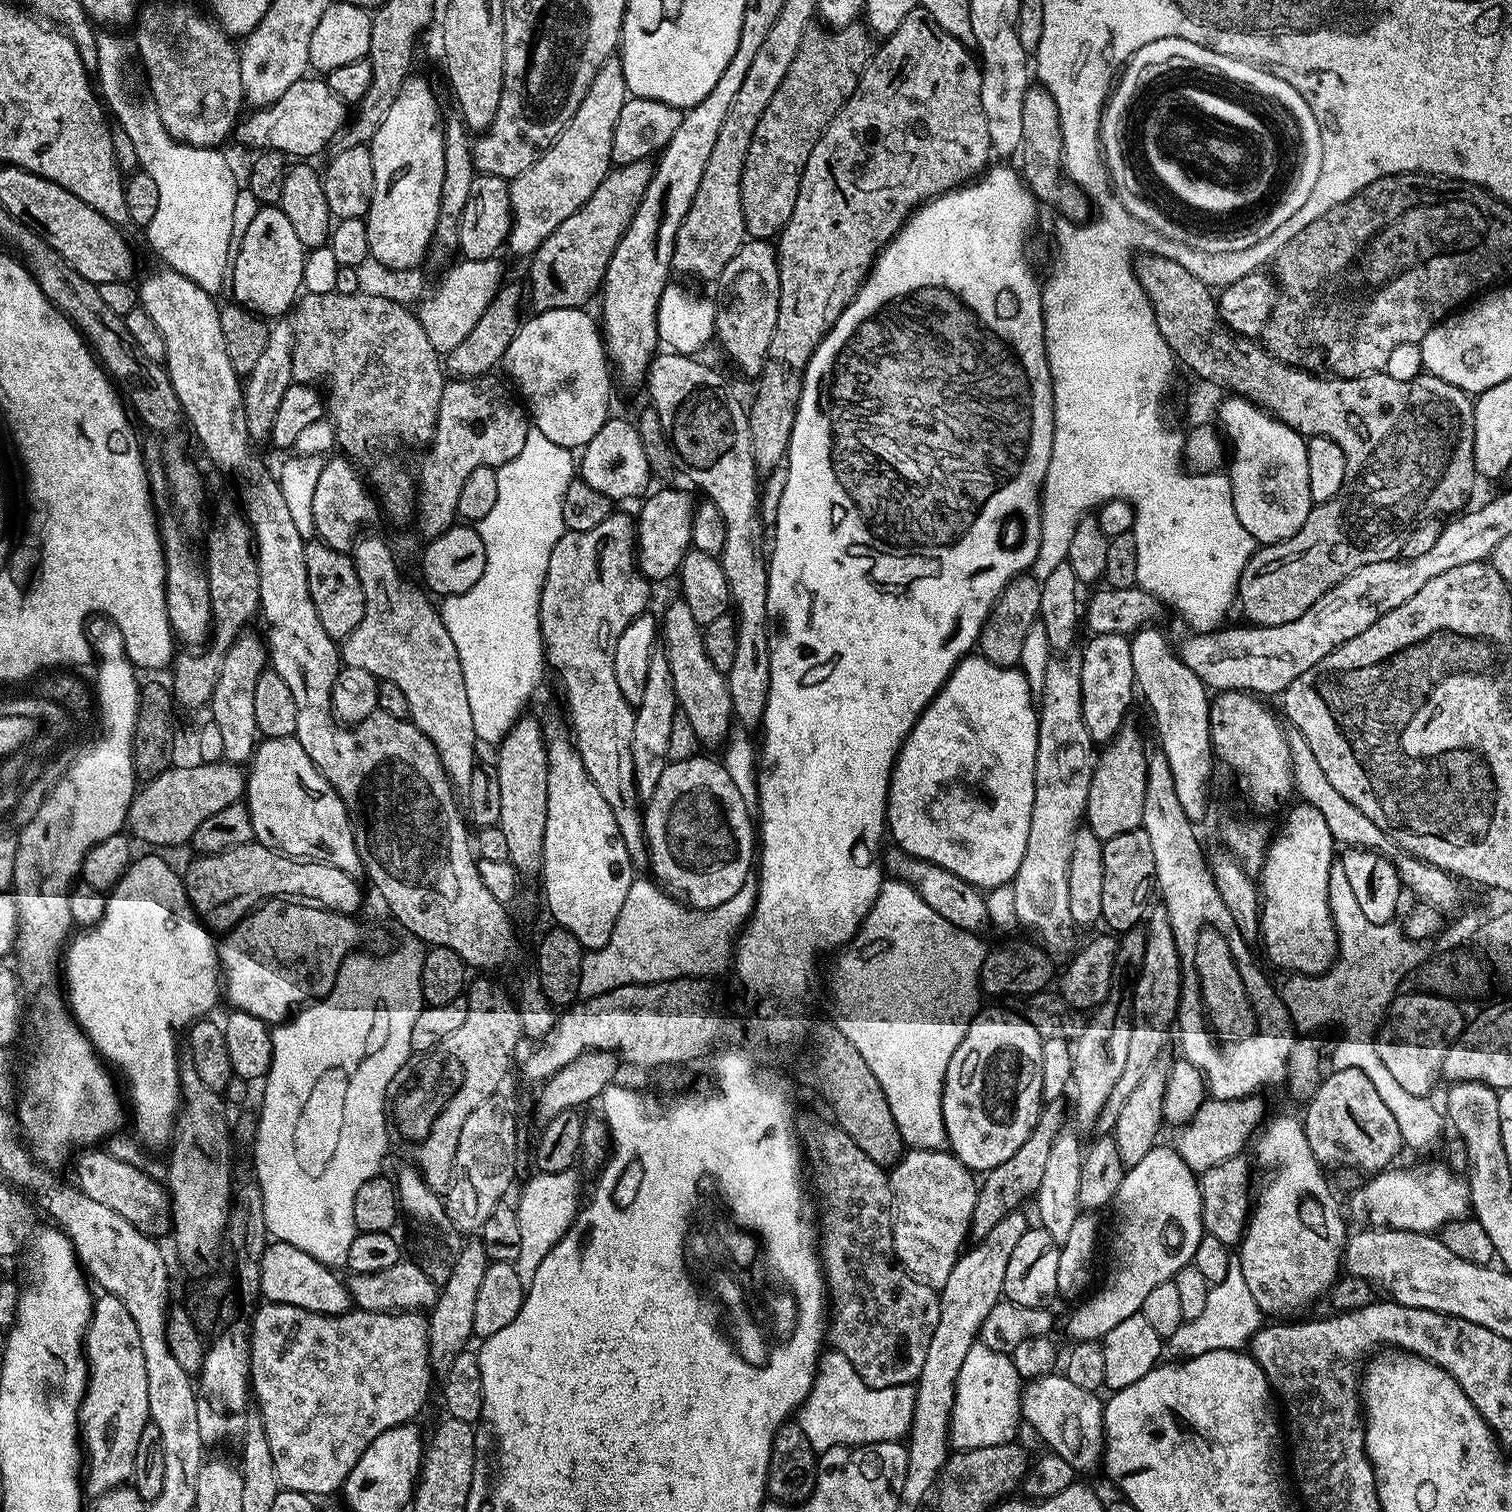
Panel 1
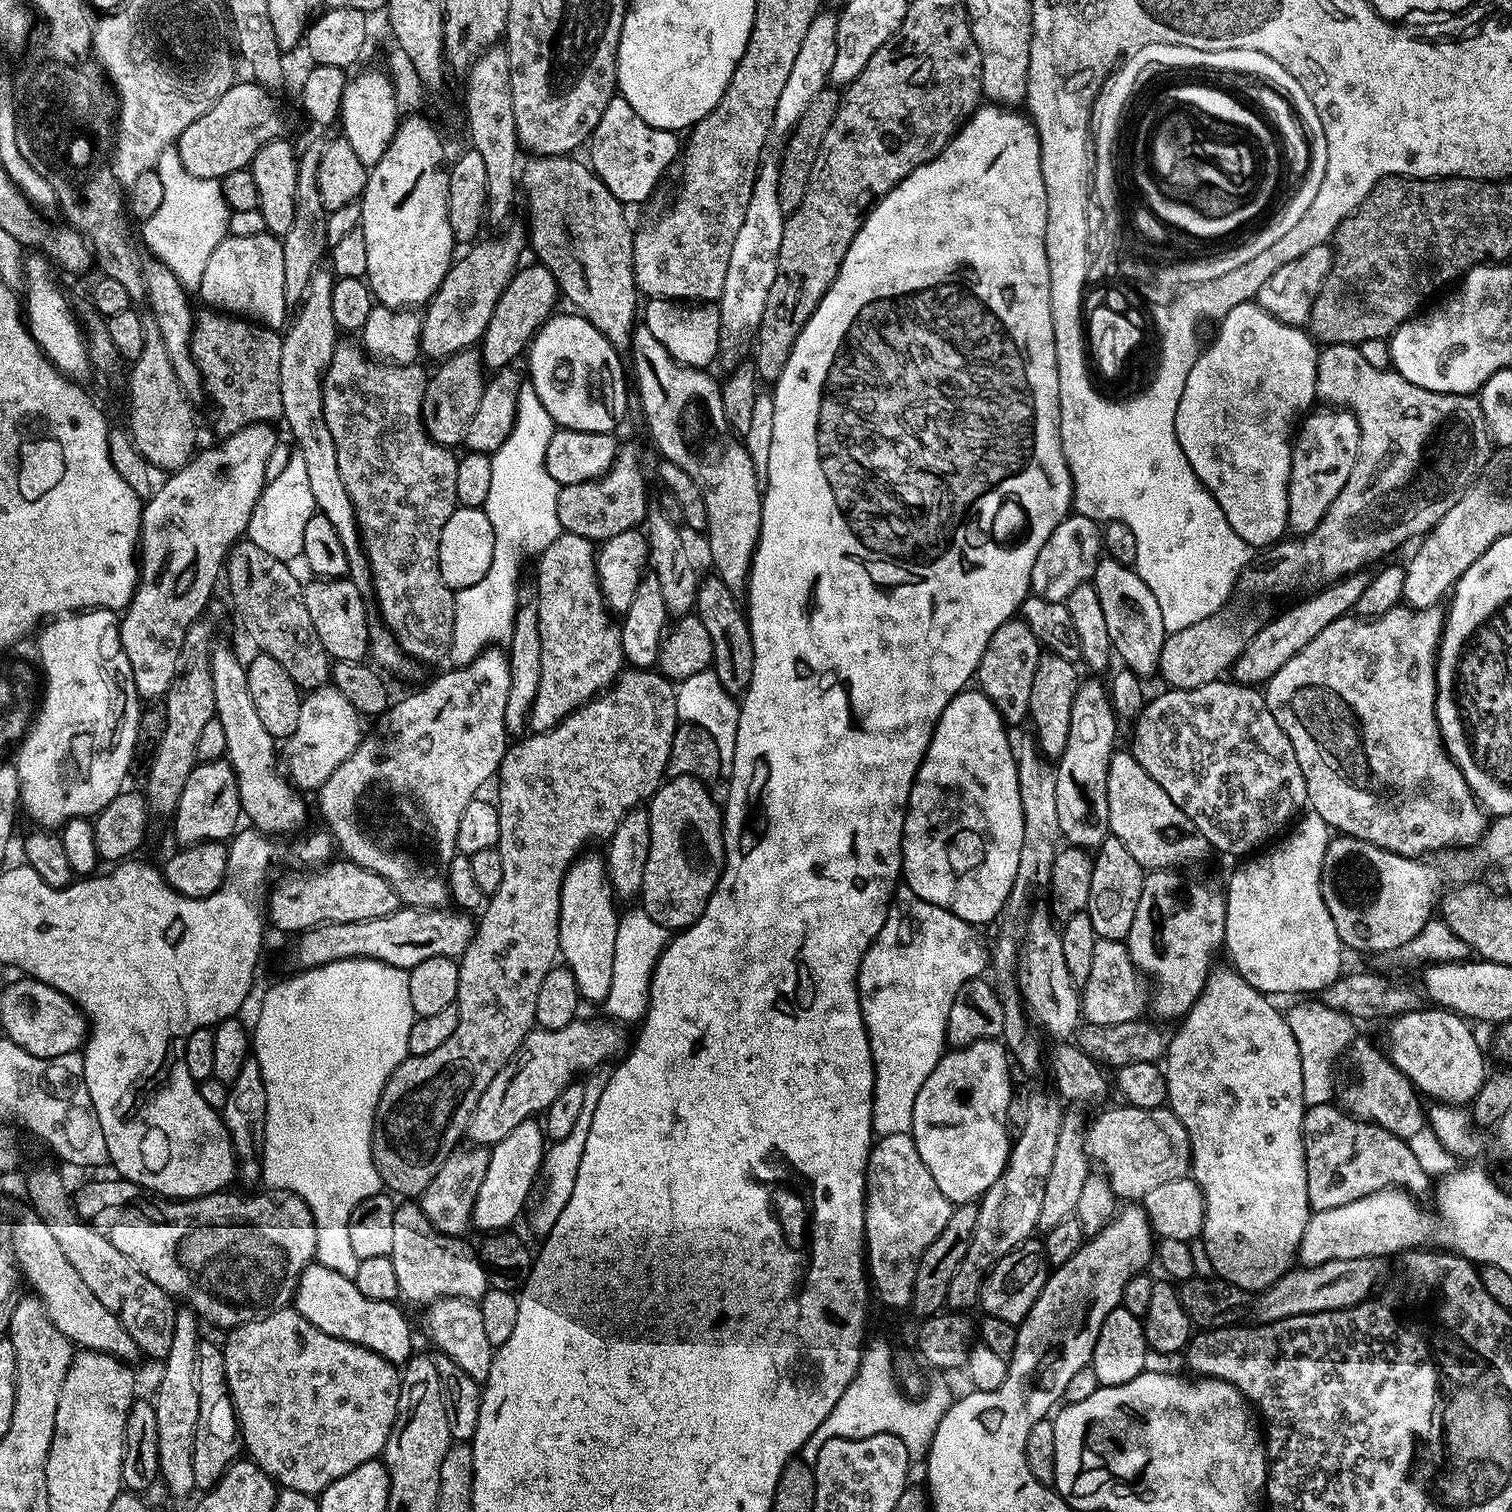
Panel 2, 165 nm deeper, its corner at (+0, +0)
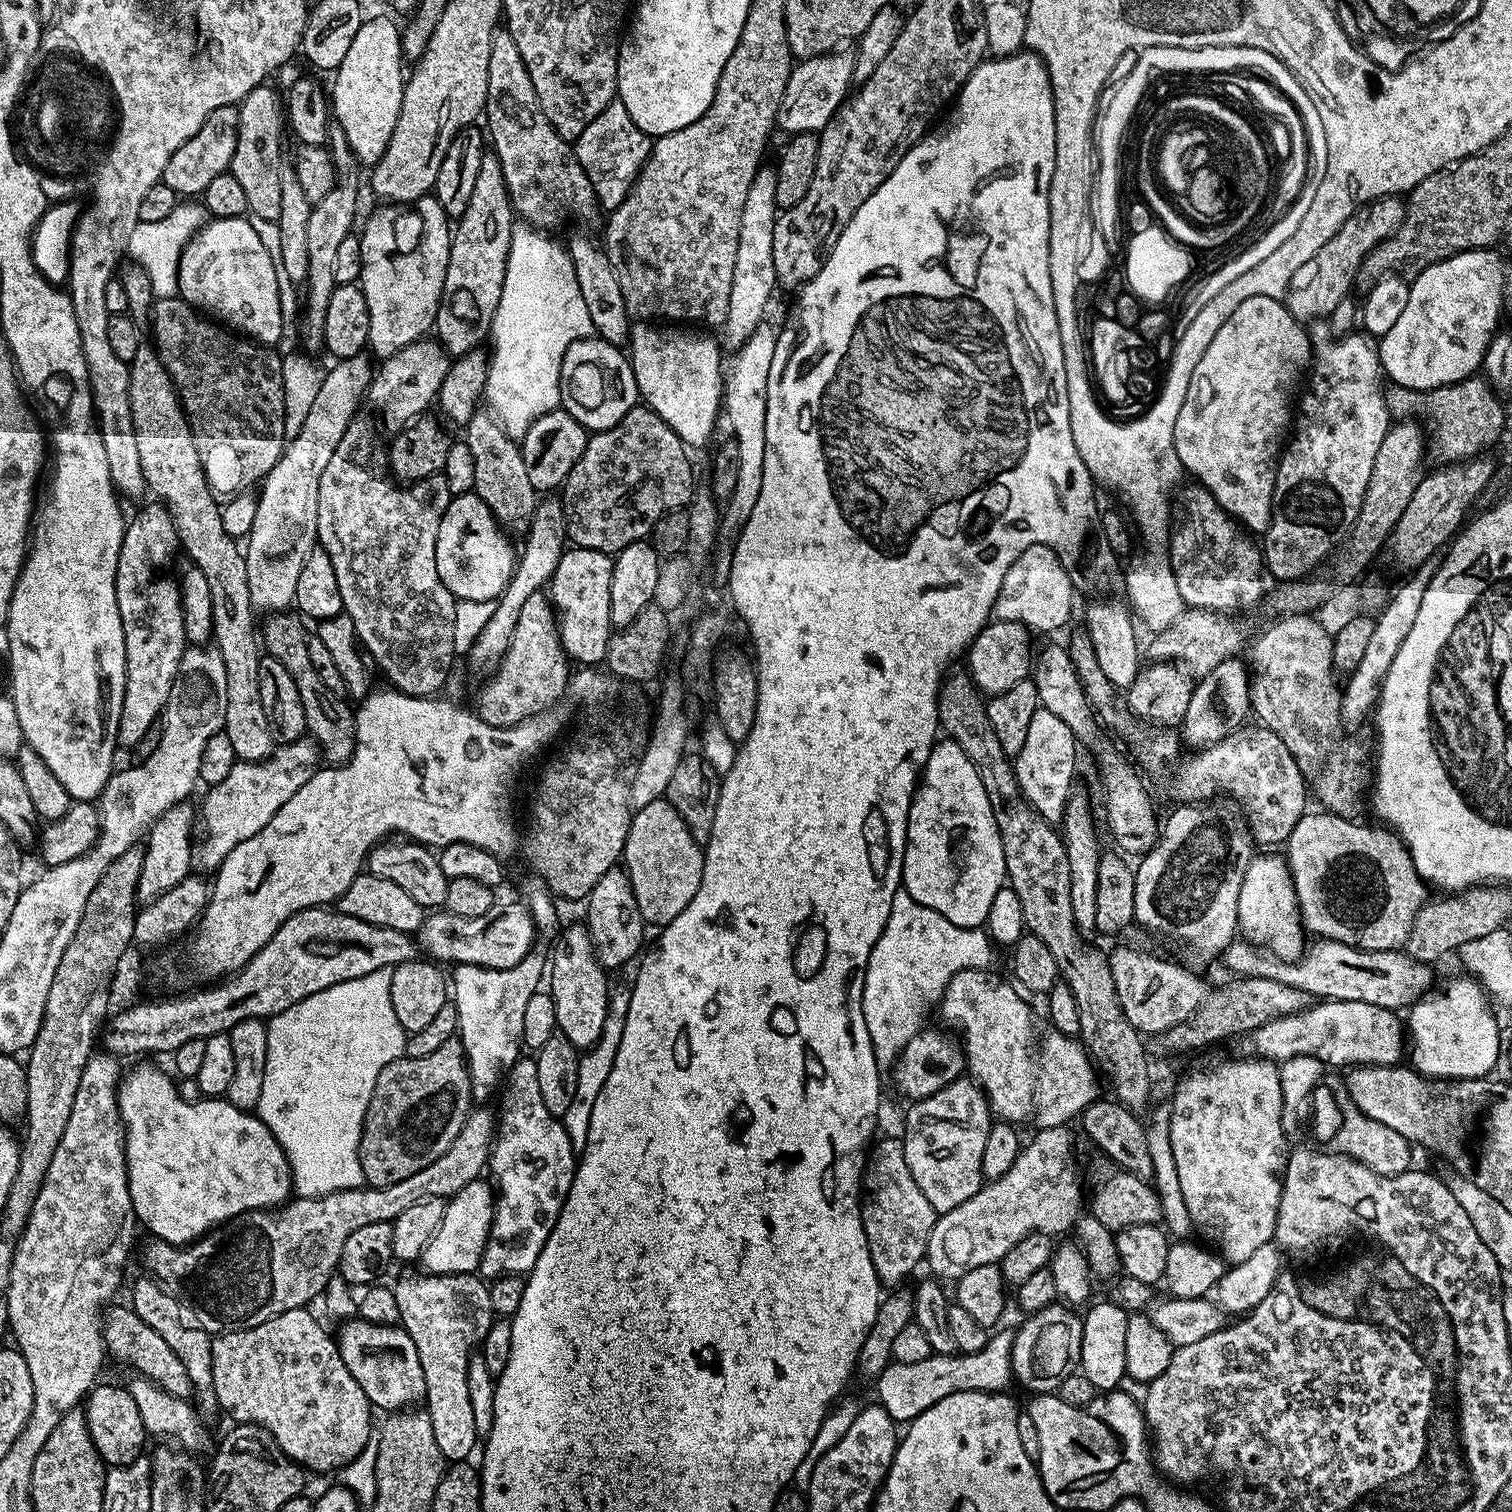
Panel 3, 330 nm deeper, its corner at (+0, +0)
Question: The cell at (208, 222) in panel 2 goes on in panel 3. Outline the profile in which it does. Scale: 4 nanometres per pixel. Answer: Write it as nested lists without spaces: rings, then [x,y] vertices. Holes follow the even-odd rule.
[[[177,202],[174,211],[167,218],[158,222],[140,222],[134,226],[134,234],[130,234],[127,255],[135,263],[146,270],[146,278],[150,278],[153,297],[176,296],[179,284],[180,259],[184,247],[195,238],[196,233],[204,227],[206,213],[203,203]]]

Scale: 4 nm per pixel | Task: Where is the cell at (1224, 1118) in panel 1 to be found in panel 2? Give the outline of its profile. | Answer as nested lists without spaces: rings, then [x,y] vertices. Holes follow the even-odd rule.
[[[1108,1108],[1096,1121],[1087,1125],[1084,1133],[1084,1147],[1088,1150],[1089,1161],[1104,1164],[1102,1169],[1114,1194],[1124,1202],[1143,1201],[1150,1190],[1162,1186],[1165,1182],[1174,1182],[1174,1178],[1189,1175],[1192,1162],[1192,1147],[1186,1134],[1186,1126],[1172,1112],[1171,1108]]]

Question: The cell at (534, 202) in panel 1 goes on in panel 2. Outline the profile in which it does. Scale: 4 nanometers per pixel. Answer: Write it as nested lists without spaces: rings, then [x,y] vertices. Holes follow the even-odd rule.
[[[523,223],[513,228],[505,227],[501,236],[493,240],[481,239],[467,249],[464,257],[457,259],[448,269],[446,278],[442,278],[442,286],[432,295],[422,312],[420,322],[420,351],[432,362],[447,360],[448,357],[467,352],[479,345],[484,337],[490,314],[494,314],[494,306],[498,306],[498,298],[512,281],[512,275],[521,263],[520,255],[526,252],[526,228]]]

